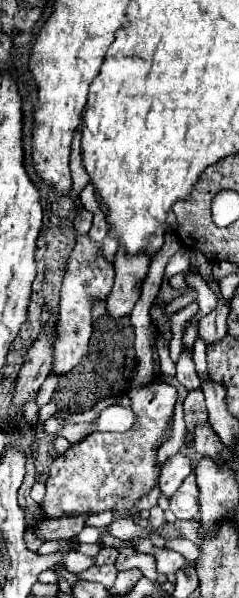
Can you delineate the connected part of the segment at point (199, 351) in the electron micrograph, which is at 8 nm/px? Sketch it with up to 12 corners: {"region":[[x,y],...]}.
{"region":[[197,338],[193,362],[199,378],[207,378],[205,344]]}

